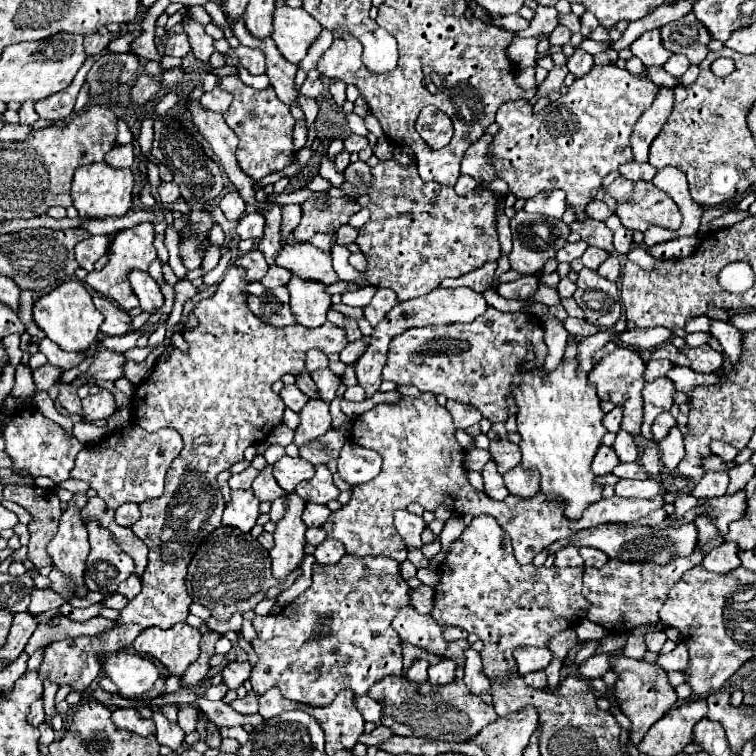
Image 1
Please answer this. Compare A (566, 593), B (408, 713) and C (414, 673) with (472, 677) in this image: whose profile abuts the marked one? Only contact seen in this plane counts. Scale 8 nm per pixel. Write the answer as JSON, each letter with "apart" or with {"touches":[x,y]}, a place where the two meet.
{"A":{"touches":[482,666]},"B":{"touches":[469,689]},"C":"apart"}

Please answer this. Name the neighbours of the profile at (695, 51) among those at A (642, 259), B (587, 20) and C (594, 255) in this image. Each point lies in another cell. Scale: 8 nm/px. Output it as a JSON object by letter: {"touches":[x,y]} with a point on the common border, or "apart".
{"A":"apart","B":"apart","C":"apart"}

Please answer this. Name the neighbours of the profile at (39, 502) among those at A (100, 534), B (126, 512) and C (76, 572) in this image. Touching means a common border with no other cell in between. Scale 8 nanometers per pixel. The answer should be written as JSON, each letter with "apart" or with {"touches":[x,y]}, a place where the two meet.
{"A":"apart","B":"apart","C":{"touches":[51,539]}}

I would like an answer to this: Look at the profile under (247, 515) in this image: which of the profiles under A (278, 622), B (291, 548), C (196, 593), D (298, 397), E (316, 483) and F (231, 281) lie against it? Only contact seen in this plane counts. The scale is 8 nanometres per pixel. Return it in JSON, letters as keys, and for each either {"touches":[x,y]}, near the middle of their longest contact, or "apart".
{"A":"apart","B":"apart","C":{"touches":[235,528]},"D":"apart","E":"apart","F":{"touches":[222,514]}}

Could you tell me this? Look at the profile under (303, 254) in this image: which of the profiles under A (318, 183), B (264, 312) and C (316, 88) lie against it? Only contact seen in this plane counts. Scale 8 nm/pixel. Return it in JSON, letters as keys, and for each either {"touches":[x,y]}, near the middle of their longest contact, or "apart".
{"A":"apart","B":"apart","C":"apart"}

